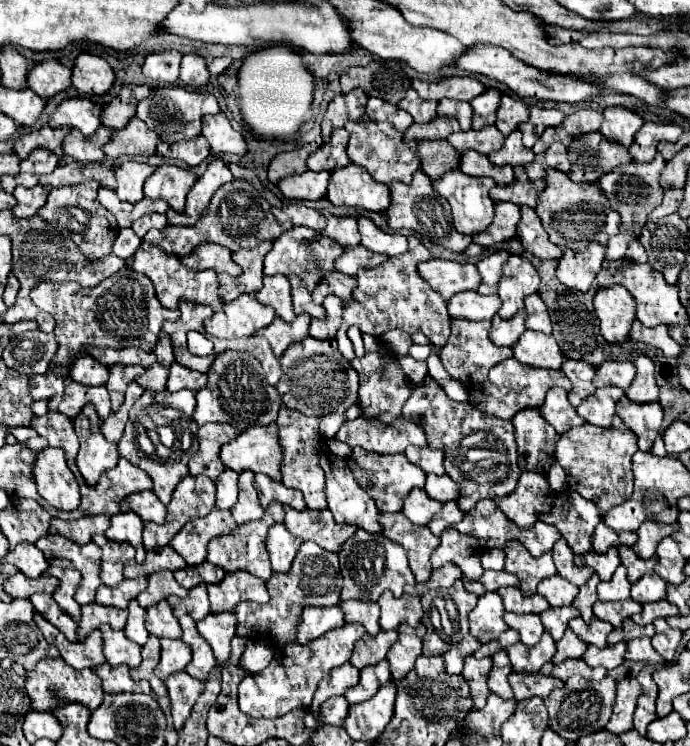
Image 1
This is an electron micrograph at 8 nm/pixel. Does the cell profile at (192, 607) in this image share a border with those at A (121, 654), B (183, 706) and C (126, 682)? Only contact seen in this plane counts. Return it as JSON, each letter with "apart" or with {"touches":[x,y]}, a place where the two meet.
{"A":"apart","B":"apart","C":"apart"}

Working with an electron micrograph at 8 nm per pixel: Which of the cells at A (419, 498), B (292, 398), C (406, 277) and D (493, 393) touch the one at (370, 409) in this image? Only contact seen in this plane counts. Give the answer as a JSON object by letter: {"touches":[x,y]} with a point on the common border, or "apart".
{"A":"apart","B":{"touches":[358,386]},"C":{"touches":[370,335]},"D":"apart"}

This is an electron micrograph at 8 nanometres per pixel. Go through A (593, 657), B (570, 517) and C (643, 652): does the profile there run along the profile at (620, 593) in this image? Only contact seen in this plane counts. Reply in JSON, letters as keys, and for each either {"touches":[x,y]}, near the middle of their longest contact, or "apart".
{"A":"apart","B":"apart","C":"apart"}

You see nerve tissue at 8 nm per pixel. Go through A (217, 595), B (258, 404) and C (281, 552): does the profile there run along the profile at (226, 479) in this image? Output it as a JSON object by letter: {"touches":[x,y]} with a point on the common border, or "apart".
{"A":"apart","B":"apart","C":"apart"}

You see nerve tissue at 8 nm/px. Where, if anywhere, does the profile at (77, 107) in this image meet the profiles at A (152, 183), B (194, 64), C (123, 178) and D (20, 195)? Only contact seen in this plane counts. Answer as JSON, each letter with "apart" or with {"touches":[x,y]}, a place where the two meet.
{"A":"apart","B":"apart","C":"apart","D":"apart"}

